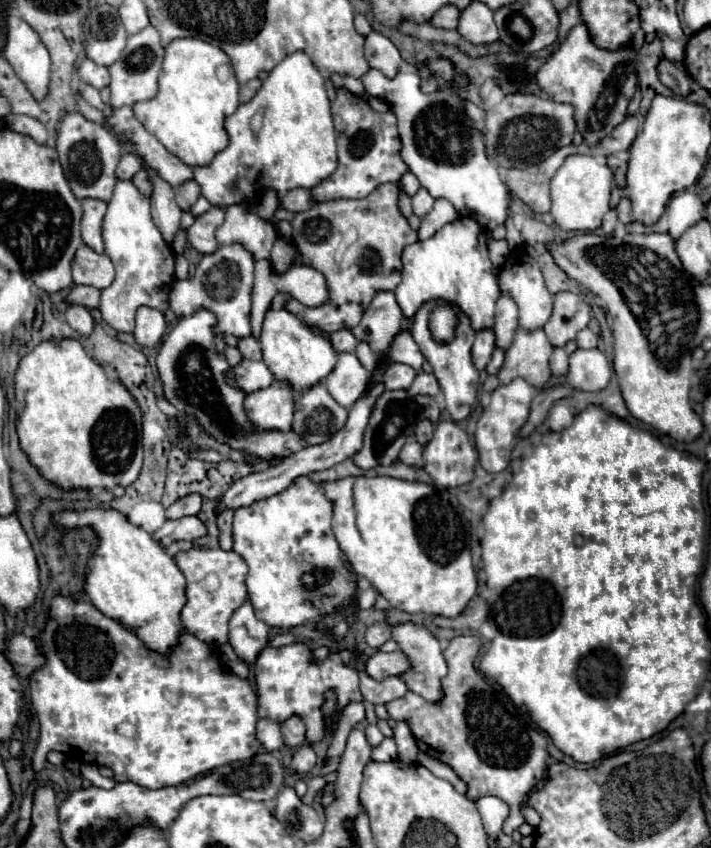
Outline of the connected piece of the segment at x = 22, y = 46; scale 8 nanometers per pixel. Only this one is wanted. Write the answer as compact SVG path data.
M9 17L9 37L3 55L33 97L37 101L45 99L49 93L47 49L39 43L39 35L17 17Z

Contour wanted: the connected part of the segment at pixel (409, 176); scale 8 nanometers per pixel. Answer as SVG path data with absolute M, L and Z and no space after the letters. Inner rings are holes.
M410 171L403 175L403 179L401 179L401 183L399 183L399 185L401 185L401 189L411 197L414 196L420 188L418 179Z

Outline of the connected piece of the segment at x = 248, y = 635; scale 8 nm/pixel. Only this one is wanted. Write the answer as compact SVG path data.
M243 603L229 621L229 643L235 653L253 663L263 647L269 643L269 625L255 617L251 603Z

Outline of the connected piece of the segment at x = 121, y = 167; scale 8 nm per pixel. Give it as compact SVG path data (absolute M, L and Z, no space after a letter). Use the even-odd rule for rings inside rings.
M123 155L119 165L117 165L117 177L119 179L131 179L139 169L143 167L143 163L139 163L139 159L135 159L135 155Z

